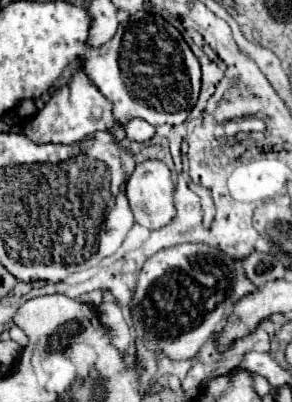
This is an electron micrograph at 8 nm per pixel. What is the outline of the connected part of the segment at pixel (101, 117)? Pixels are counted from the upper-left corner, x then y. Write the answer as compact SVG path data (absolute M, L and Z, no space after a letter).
M80 62L68 84L60 86L44 104L44 108L28 118L22 126L22 134L30 138L34 144L76 144L92 132L110 130L116 124L112 102L92 84L90 76L84 72L84 64Z

